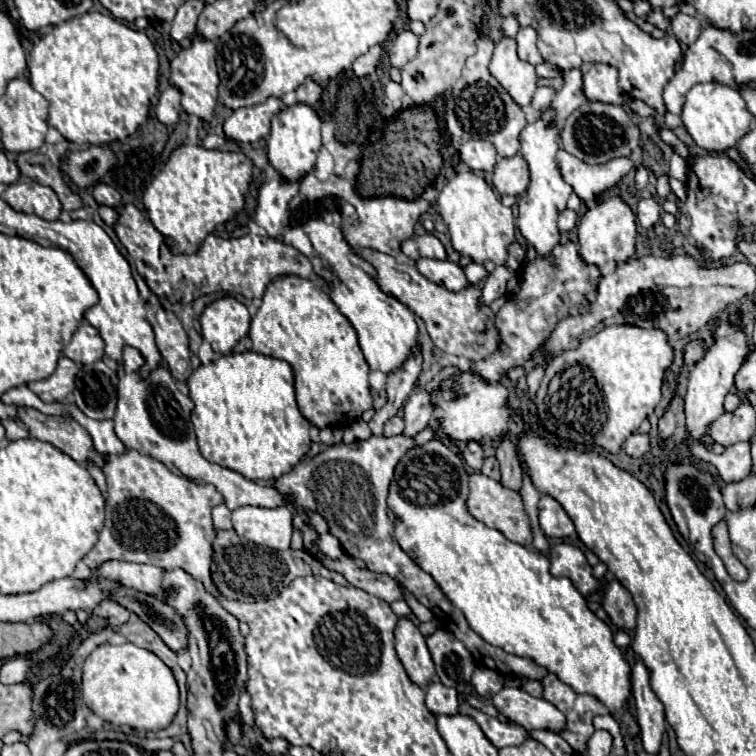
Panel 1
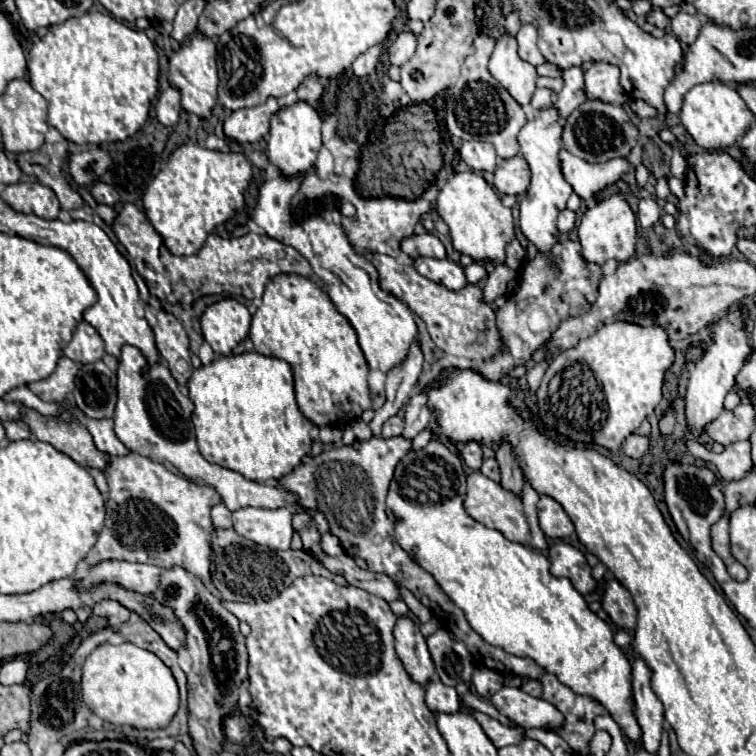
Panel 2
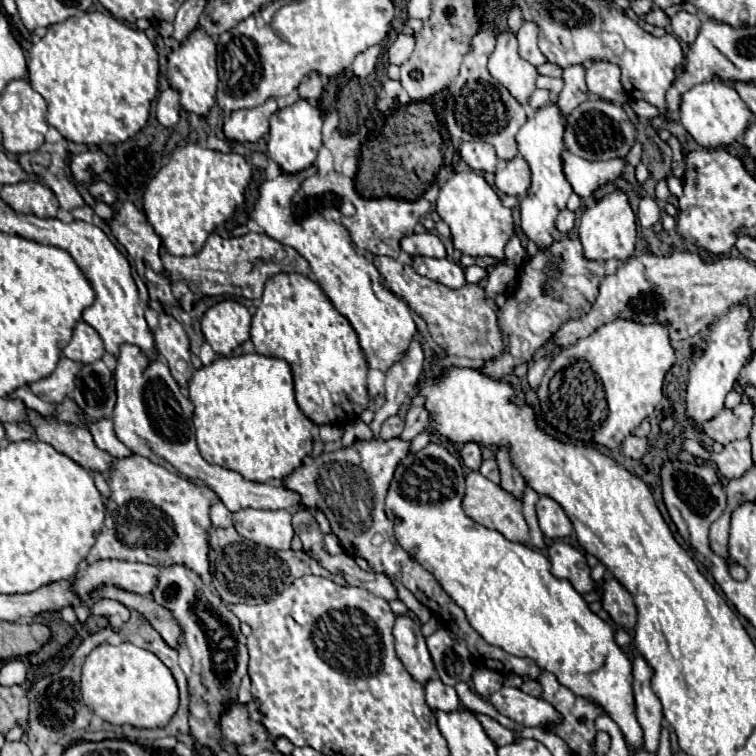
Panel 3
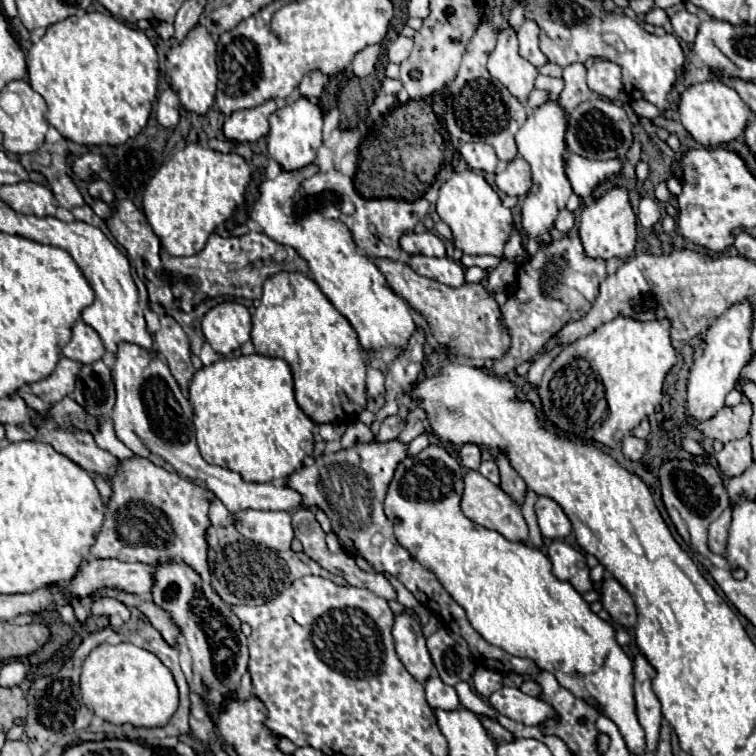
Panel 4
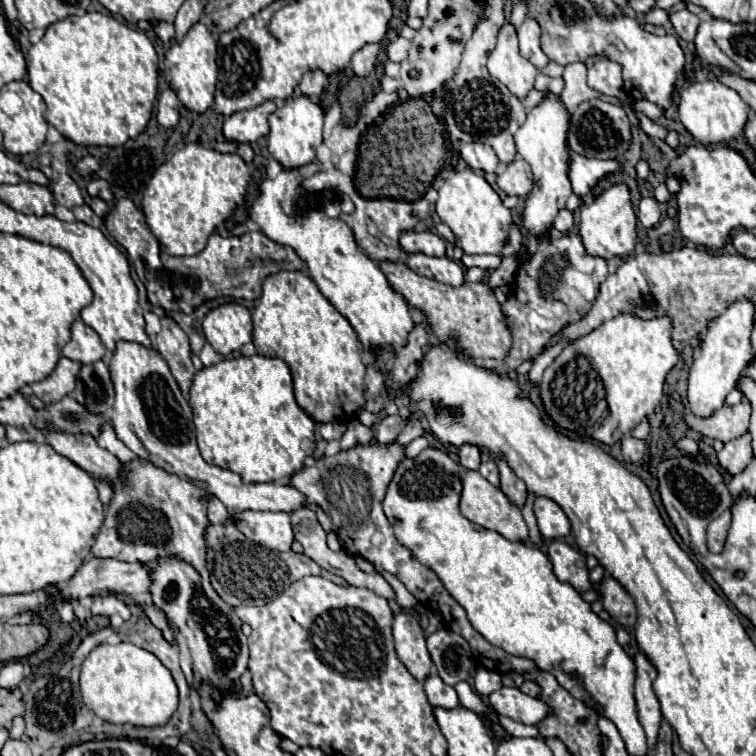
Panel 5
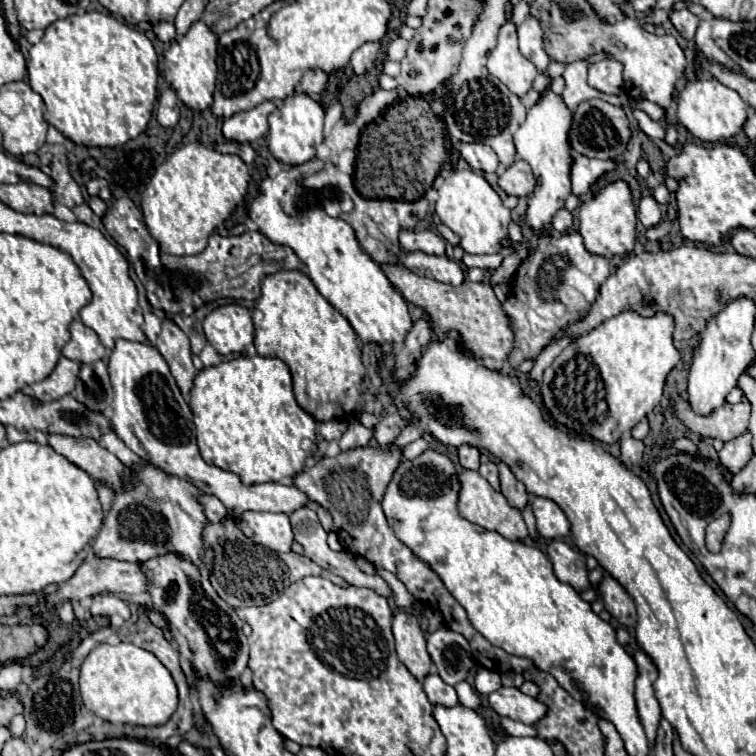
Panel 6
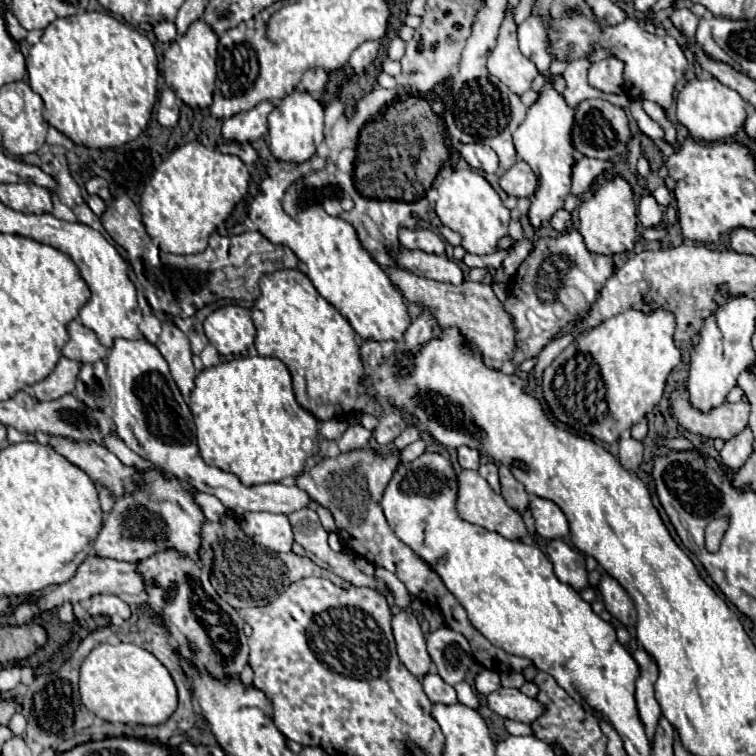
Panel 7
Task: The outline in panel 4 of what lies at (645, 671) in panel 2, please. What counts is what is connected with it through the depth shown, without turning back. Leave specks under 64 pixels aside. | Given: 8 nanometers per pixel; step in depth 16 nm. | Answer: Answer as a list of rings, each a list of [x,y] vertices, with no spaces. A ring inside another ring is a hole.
[[[638,654],[634,658],[634,700],[636,700],[638,722],[644,728],[648,752],[656,752],[660,726],[662,726],[662,708],[660,700],[652,690],[652,678],[654,678],[654,668],[648,664],[648,660],[642,654]]]

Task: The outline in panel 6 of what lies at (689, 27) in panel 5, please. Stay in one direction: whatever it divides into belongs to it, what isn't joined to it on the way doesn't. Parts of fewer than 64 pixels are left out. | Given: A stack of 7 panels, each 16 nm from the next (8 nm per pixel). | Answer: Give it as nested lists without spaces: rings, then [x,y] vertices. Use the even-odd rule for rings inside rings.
[[[682,8],[682,10],[672,12],[670,20],[684,40],[694,40],[694,34],[696,34],[696,28],[698,28],[698,22],[700,22],[698,16],[694,16],[688,8]]]

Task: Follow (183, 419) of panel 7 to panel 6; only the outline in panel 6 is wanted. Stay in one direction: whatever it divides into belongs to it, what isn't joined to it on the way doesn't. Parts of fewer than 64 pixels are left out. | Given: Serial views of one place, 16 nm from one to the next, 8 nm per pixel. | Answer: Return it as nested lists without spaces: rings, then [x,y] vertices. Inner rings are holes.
[[[118,340],[108,364],[110,382],[114,388],[114,404],[110,420],[116,436],[142,460],[164,468],[180,478],[194,480],[196,488],[216,496],[232,516],[246,510],[268,512],[294,512],[308,504],[308,498],[294,486],[284,484],[242,484],[240,476],[218,466],[210,466],[202,460],[196,446],[196,428],[192,422],[192,410],[182,398],[176,380],[172,378],[166,360],[160,352],[148,344]]]

